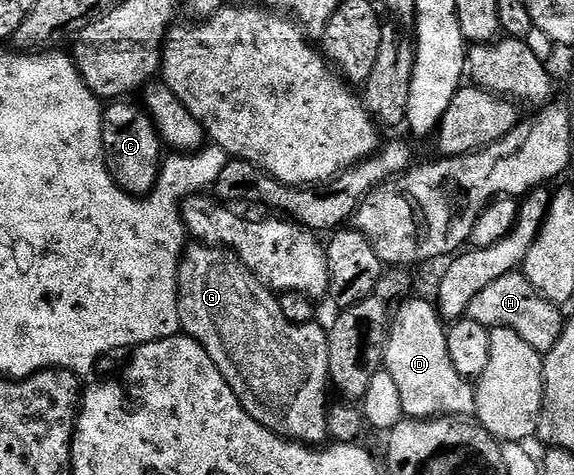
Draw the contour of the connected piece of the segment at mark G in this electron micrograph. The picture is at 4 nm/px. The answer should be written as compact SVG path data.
M191 244L183 252L182 261L178 264L178 318L182 324L181 332L185 336L191 337L196 343L200 343L200 347L204 347L204 351L208 351L212 363L216 363L216 367L220 371L220 375L224 375L228 387L232 387L232 391L240 399L244 411L248 411L248 415L252 415L252 419L256 419L256 423L268 427L268 431L272 431L288 441L301 441L304 445L318 447L330 437L328 419L326 418L326 410L328 408L326 389L328 393L328 390L331 388L330 368L328 367L327 330L323 326L321 329L318 323L308 325L288 323L288 319L284 319L284 311L280 311L278 298L279 294L271 289L269 285L265 285L236 254L217 245Z

